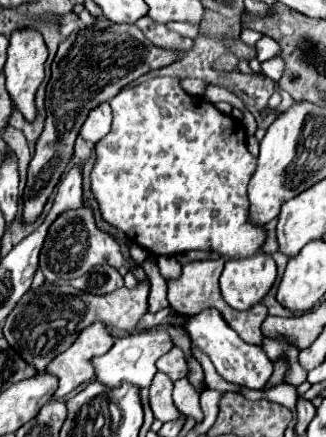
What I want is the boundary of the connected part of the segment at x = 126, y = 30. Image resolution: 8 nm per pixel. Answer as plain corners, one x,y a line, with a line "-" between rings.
100,18
88,28
72,32
56,52
52,62
52,78
46,86
46,126
36,142
36,152
28,166
28,182
24,188
22,222
34,224
58,184
66,164
72,156
74,140
84,124
88,112
98,104
114,98
126,84
138,80
142,74
168,66
180,56
170,50
156,48
134,24
114,24

